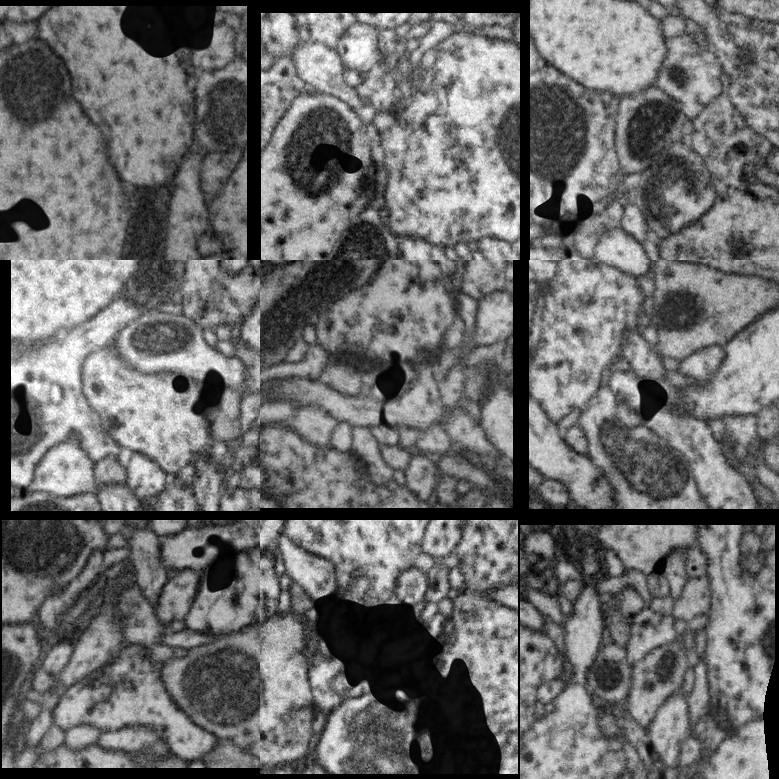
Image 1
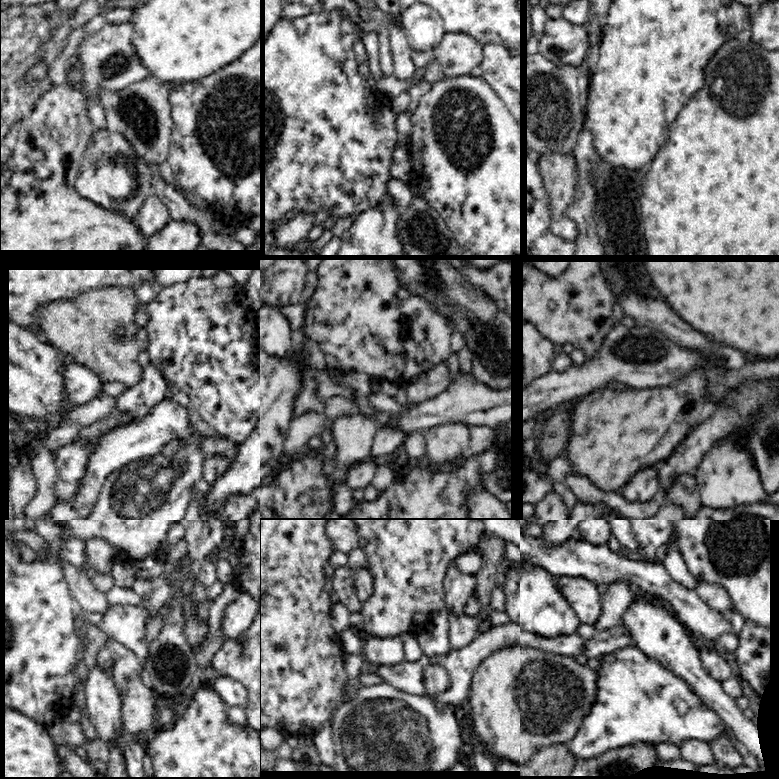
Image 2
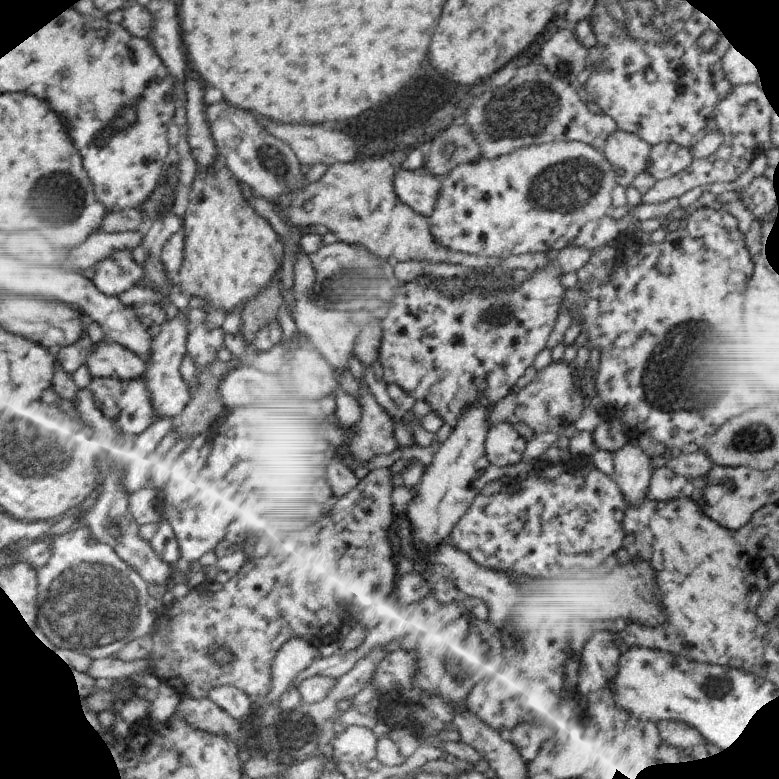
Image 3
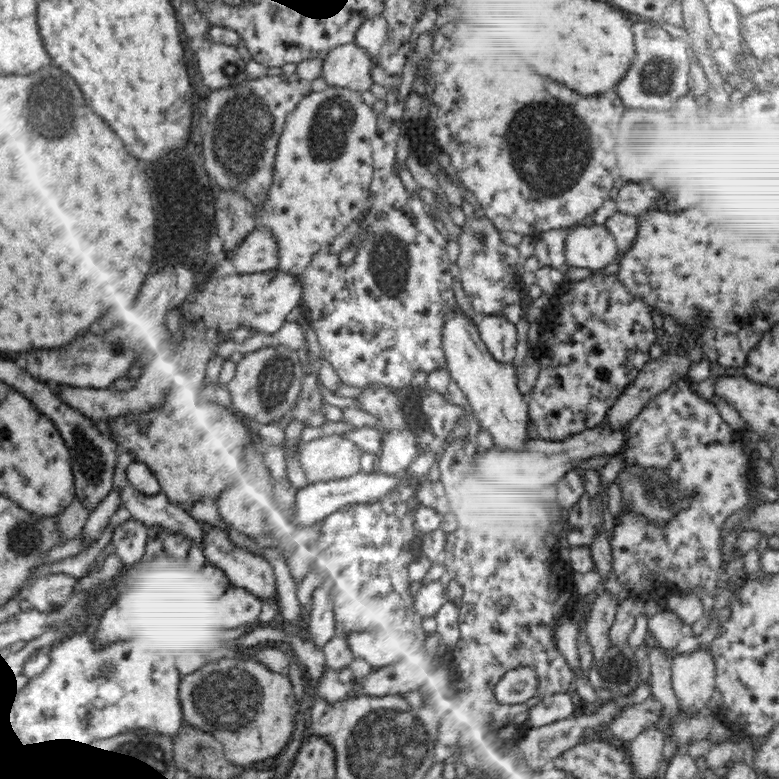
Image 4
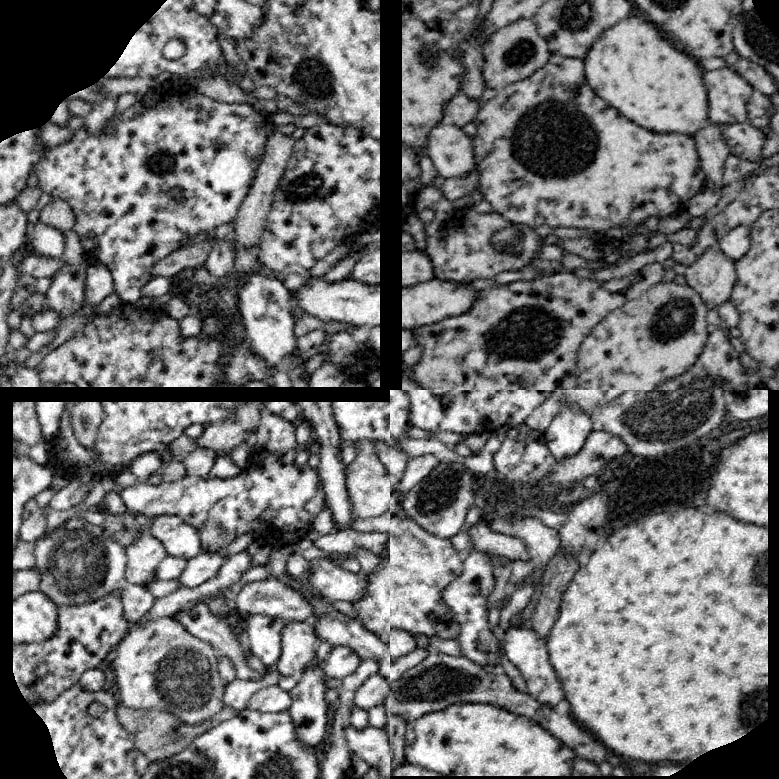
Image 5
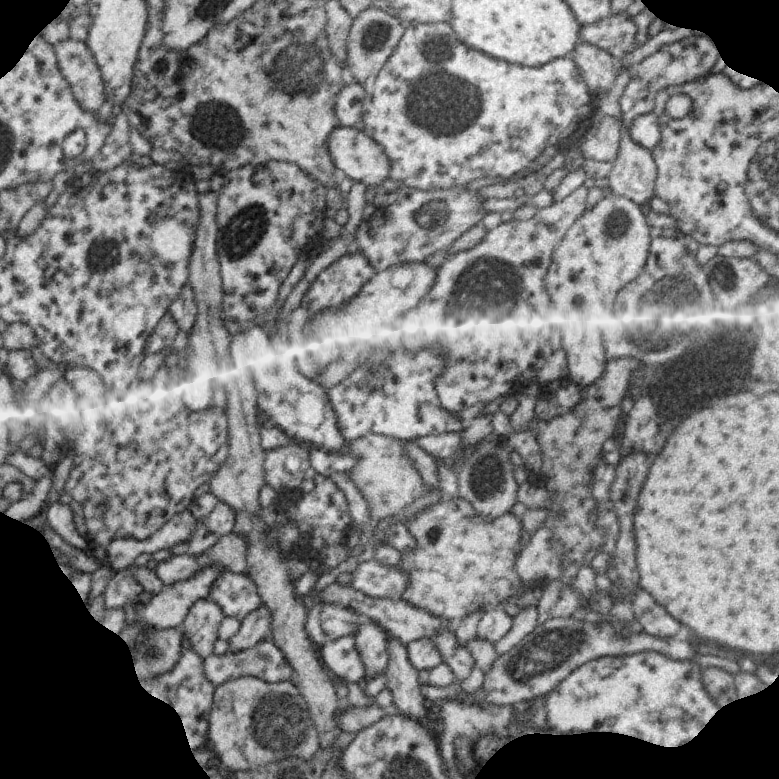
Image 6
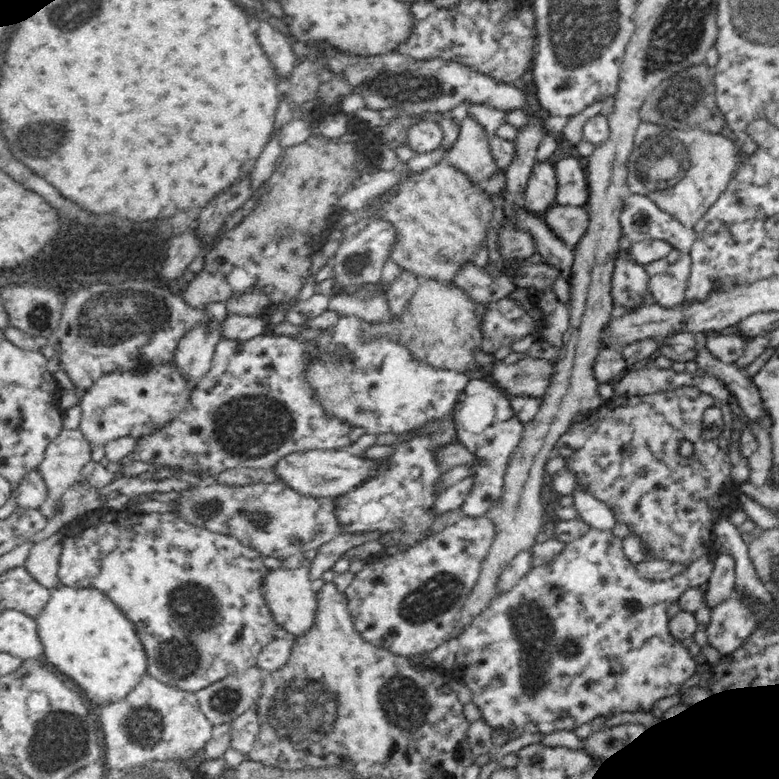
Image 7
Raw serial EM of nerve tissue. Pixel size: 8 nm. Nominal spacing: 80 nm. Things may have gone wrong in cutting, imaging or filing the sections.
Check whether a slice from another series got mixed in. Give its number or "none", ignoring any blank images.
none

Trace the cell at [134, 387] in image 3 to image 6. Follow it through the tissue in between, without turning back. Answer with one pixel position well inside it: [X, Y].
[340, 656]

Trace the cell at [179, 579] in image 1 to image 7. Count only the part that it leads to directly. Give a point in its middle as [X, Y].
[540, 191]

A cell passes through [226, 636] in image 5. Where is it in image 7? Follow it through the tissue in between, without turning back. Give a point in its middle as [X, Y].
[639, 219]

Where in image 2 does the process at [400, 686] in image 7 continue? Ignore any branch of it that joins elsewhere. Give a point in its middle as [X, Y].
[40, 229]

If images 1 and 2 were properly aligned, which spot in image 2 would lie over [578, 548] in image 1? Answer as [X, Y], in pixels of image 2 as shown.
[200, 540]

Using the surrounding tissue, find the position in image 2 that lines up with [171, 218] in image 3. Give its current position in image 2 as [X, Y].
[666, 467]

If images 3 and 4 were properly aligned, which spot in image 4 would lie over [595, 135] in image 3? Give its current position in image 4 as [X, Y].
[305, 81]

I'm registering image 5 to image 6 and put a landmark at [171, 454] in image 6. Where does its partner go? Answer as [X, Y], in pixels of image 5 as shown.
[146, 371]

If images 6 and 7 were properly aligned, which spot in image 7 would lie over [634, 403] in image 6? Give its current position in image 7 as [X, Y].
[190, 258]

